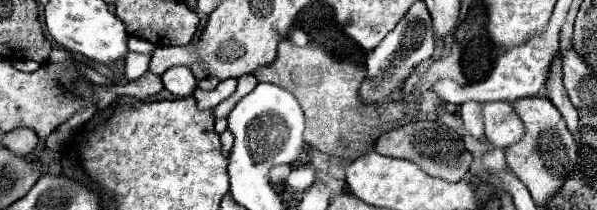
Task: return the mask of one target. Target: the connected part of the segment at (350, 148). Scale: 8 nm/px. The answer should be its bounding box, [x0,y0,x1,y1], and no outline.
[253,39,413,161]

